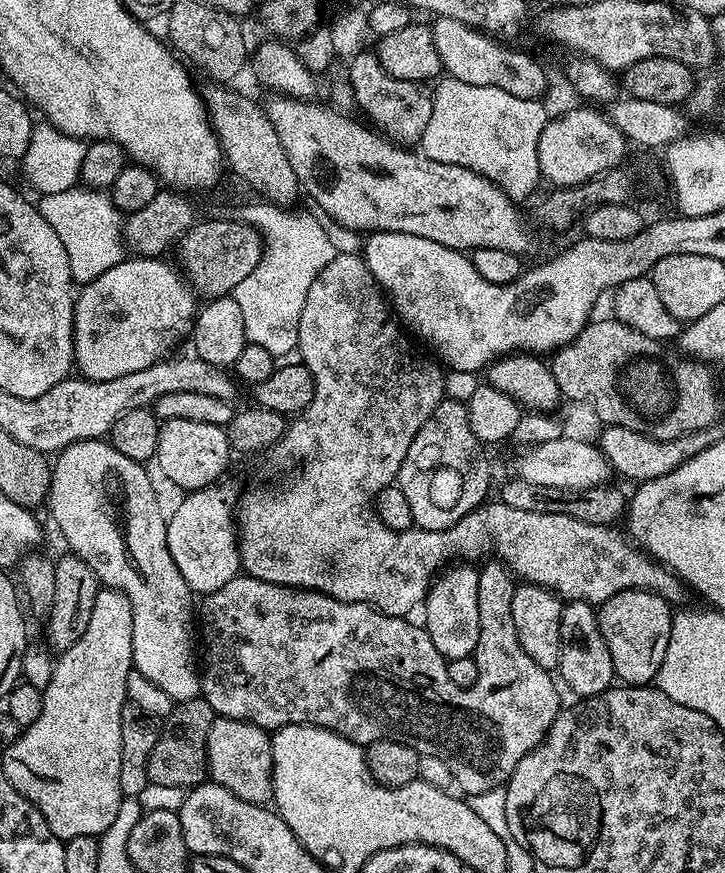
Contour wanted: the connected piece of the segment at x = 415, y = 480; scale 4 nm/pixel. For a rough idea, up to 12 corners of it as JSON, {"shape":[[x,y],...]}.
{"shape":[[441,400],[398,487],[415,527],[444,532],[489,499],[467,403]]}

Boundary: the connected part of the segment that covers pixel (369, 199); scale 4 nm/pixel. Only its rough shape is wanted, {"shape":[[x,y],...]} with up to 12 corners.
{"shape":[[271,97],[303,195],[352,232],[523,257],[517,201],[336,107]]}

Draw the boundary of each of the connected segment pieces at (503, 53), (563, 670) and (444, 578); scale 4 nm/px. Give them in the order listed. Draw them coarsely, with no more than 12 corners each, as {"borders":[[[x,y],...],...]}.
{"borders":[[[454,18],[430,27],[440,67],[470,86],[540,100],[530,53]],[[560,609],[560,667],[573,697],[616,680],[597,609]],[[460,562],[433,579],[422,627],[447,661],[478,646],[479,571]]]}

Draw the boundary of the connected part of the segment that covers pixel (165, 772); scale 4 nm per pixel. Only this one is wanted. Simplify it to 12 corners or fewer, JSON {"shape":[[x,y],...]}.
{"shape":[[202,698],[163,717],[148,782],[185,790],[208,776],[217,714]]}

